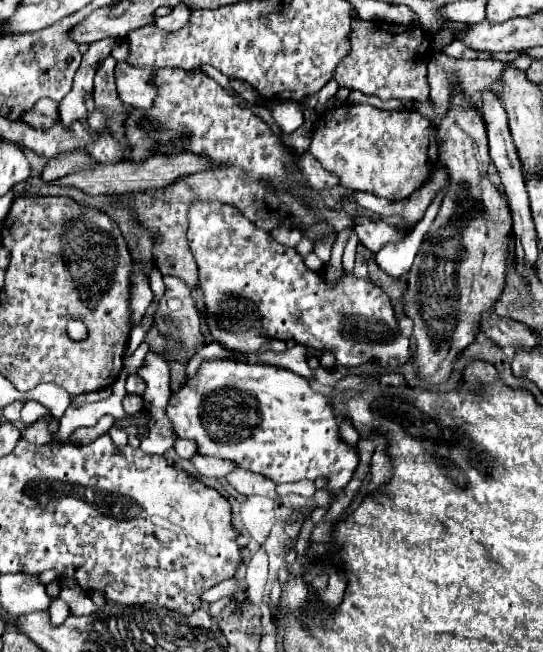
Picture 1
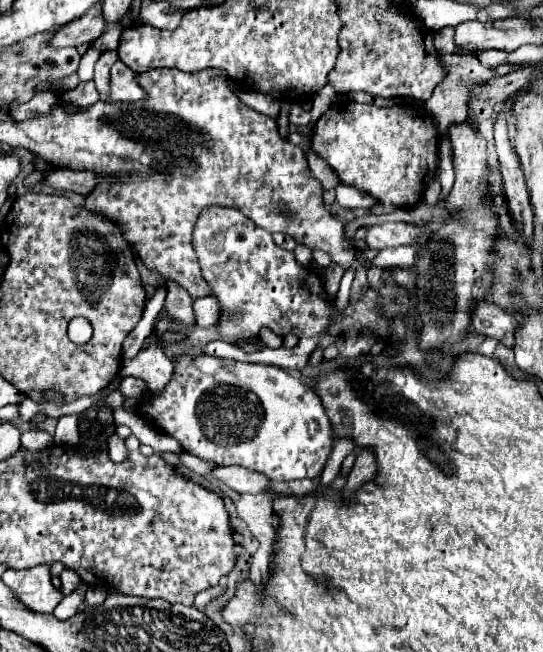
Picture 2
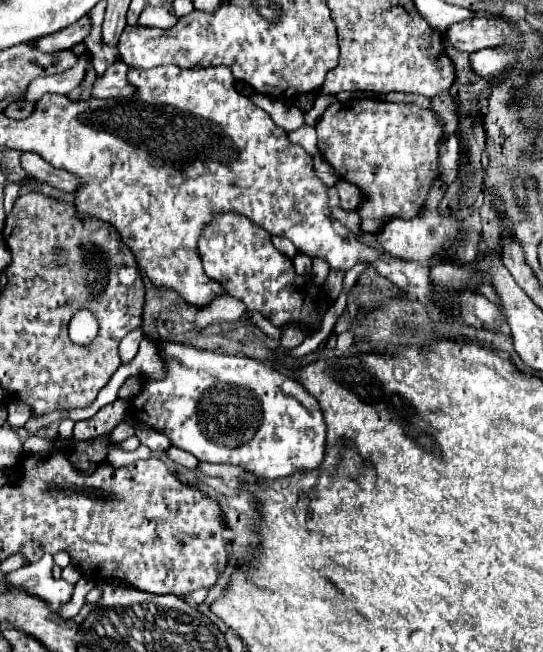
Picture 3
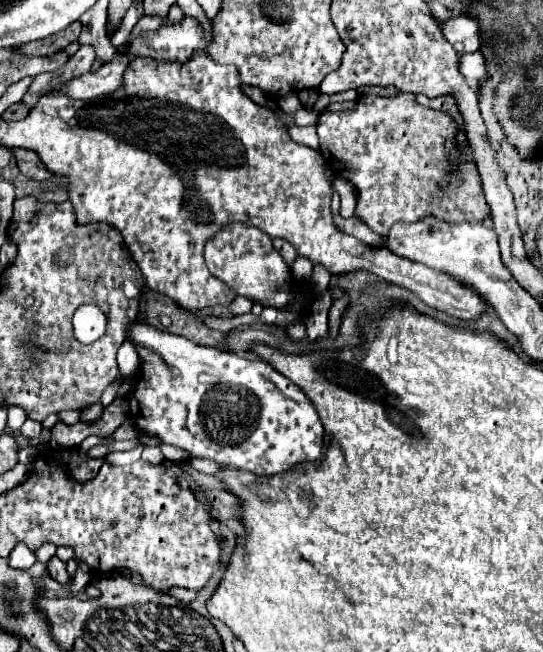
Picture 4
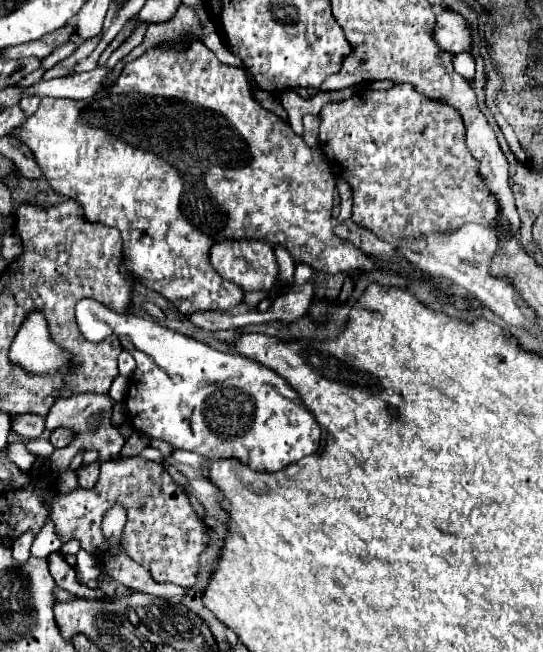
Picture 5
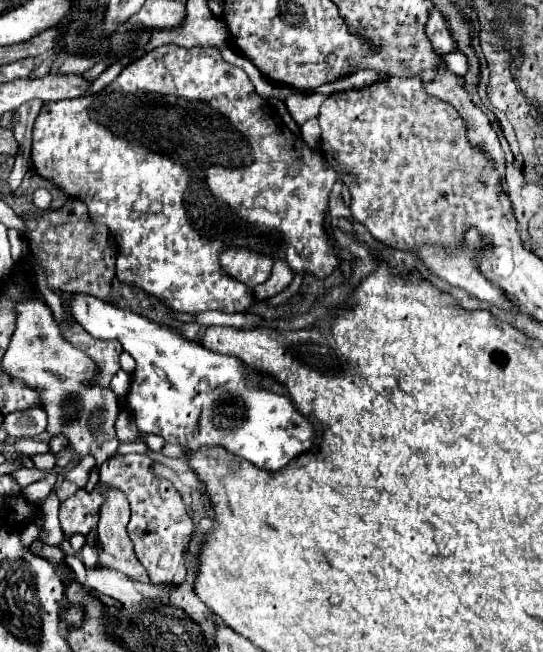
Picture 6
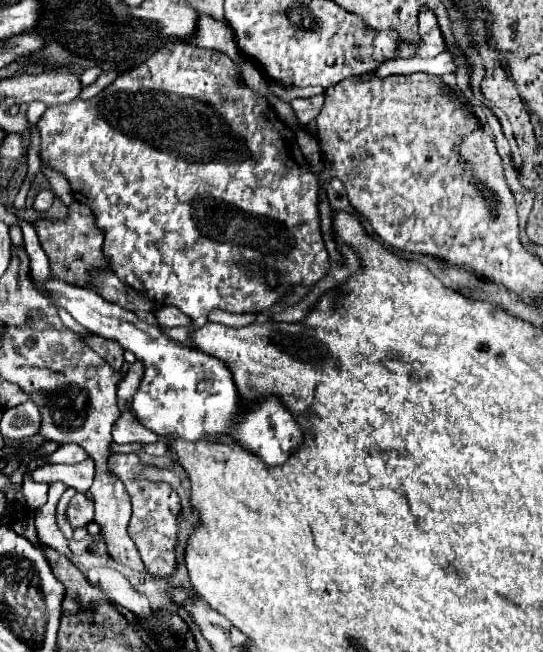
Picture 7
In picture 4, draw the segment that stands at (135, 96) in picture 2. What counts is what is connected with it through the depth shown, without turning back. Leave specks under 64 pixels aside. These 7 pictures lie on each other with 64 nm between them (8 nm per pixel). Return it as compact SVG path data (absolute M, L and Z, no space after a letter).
M124 56L114 58L112 62L104 64L94 74L88 72L88 74L82 74L80 78L70 80L64 86L64 92L72 98L78 98L78 100L88 100L88 98L112 94L124 86L122 74L126 68L128 68L128 60Z

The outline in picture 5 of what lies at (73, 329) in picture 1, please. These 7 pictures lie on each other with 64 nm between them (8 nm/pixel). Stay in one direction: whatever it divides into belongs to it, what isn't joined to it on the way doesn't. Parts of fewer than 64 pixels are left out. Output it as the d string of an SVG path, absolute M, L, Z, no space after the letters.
M90 298L76 304L76 322L84 340L98 342L116 334L122 346L136 358L138 368L130 378L126 406L128 418L138 432L200 456L236 458L256 472L278 472L304 456L316 454L320 448L320 426L314 414L304 408L306 404L298 398L298 392L266 366L260 366L246 356L220 352L194 338L168 330L156 320L146 320L134 314L116 314Z

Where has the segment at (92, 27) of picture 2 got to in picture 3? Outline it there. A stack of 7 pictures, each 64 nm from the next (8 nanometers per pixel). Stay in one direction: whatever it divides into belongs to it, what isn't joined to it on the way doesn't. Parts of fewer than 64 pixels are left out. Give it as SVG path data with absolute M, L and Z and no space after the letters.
M86 14L84 18L80 18L78 22L74 22L72 26L66 26L64 30L58 30L56 34L44 36L36 42L38 50L42 52L58 52L58 50L68 50L74 44L84 42L84 38L92 32L92 22L90 16Z

